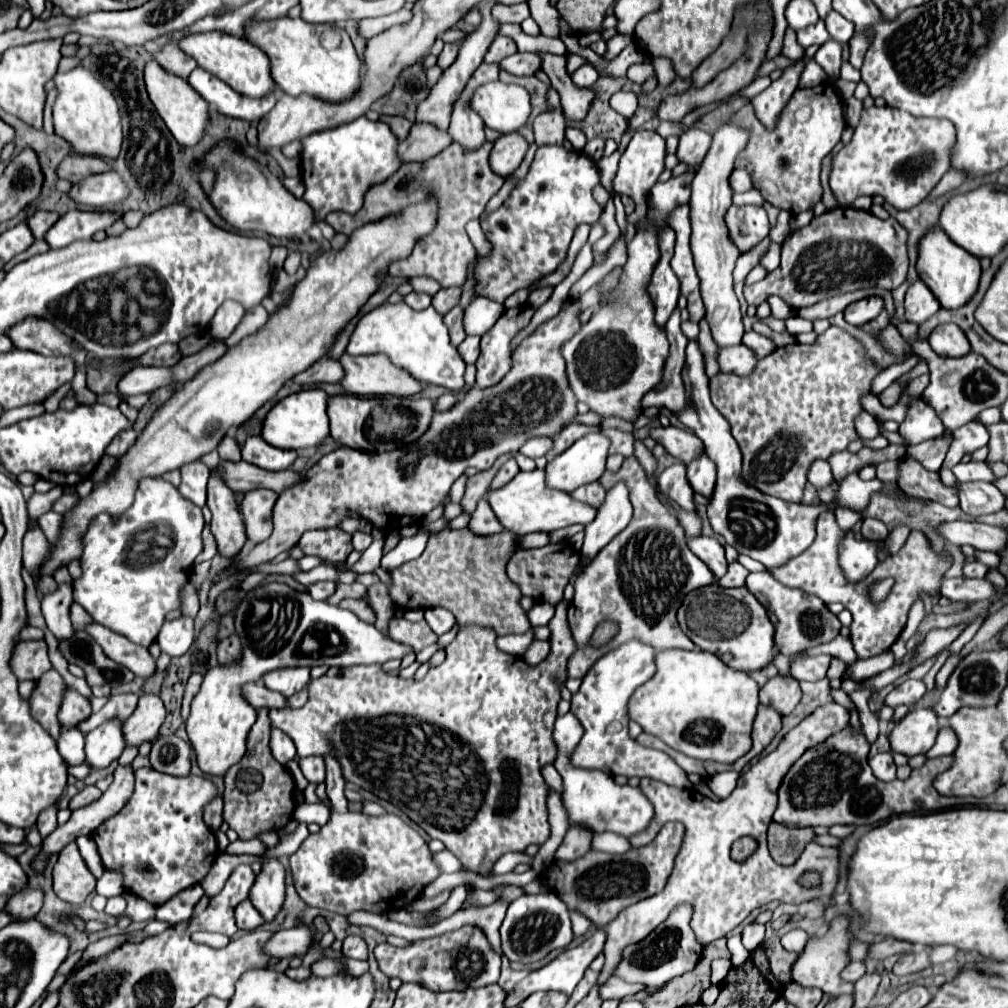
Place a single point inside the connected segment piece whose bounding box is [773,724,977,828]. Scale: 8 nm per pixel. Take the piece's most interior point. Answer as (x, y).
(831, 783)

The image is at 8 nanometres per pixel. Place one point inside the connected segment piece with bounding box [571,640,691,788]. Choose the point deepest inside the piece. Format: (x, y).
(600, 704)

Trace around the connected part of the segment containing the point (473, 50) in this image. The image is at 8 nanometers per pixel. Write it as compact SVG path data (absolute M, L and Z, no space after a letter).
M485 2L485 4L481 4L483 20L481 20L479 28L477 28L473 34L469 34L469 36L465 38L465 42L463 42L463 46L461 46L461 50L459 50L457 60L455 60L455 62L453 62L453 64L443 72L443 76L439 78L439 82L431 88L431 94L429 94L429 96L419 104L419 110L417 110L417 122L431 122L431 124L437 124L439 128L447 130L455 100L459 98L461 90L465 88L465 84L469 82L469 78L473 76L473 72L475 72L475 70L479 68L479 64L483 62L483 56L485 56L485 52L487 52L489 44L493 42L493 38L495 38L495 34L497 34L499 24L497 24L497 22L491 18L491 14L489 14L493 4L495 4L495 2Z

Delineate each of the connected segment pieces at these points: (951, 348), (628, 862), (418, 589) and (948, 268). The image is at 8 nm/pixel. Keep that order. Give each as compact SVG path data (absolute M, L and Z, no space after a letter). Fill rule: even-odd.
M943 324L937 326L931 336L927 338L931 350L939 356L949 356L949 358L961 358L971 352L971 346L967 342L967 336L959 326L955 324Z
M667 822L649 846L631 848L629 852L619 856L591 850L575 862L553 862L547 868L547 872L541 874L541 880L549 886L549 890L559 894L569 908L579 910L597 926L607 926L623 908L643 898L655 896L663 890L667 878L673 872L673 864L681 848L683 834L685 828L681 822Z
M469 528L461 530L439 530L429 536L425 552L393 568L391 584L387 584L389 596L397 610L407 610L403 614L409 622L423 620L427 608L447 608L457 618L457 624L483 624L493 626L499 636L521 634L531 628L527 612L521 608L521 590L505 572L507 562L519 550L519 536L513 532L499 532L489 536L479 536ZM421 608L421 610L409 610Z
M935 228L927 232L919 244L919 260L917 260L917 272L919 278L931 288L939 304L947 310L957 310L965 306L979 288L981 278L981 264L979 258L957 246L947 234L943 234L941 228Z

